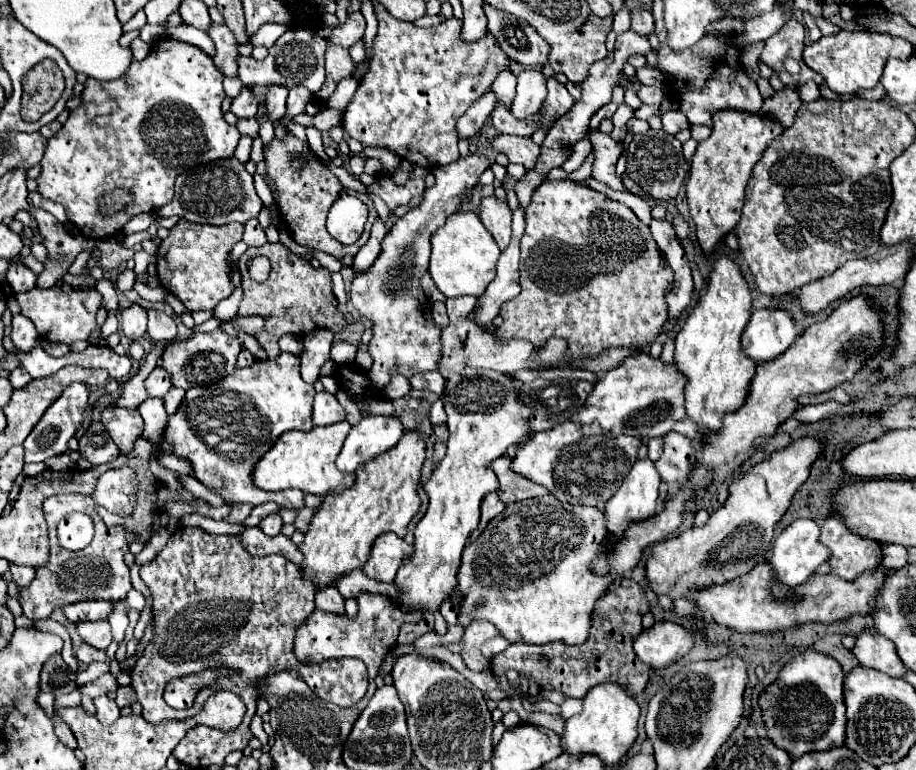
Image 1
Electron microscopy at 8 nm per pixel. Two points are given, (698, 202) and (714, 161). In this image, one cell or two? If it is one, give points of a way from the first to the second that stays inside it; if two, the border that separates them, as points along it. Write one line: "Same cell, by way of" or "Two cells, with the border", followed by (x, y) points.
Same cell, by way of (709, 182)

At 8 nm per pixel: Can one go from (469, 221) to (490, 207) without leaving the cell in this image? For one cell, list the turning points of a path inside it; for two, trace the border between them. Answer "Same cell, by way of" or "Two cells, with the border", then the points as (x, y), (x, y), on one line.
Two cells, with the border (478, 214), (481, 222), (483, 222), (483, 226), (488, 230), (488, 233), (491, 233), (496, 245), (499, 245), (500, 251)

